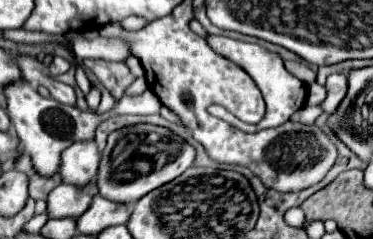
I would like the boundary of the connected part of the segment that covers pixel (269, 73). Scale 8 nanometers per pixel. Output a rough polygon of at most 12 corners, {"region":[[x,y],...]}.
{"region":[[210,34],[206,42],[256,82],[266,116],[248,126],[224,107],[208,112],[242,132],[278,128],[308,88],[258,44]]}

